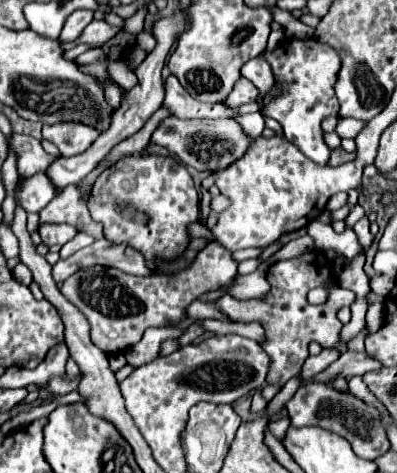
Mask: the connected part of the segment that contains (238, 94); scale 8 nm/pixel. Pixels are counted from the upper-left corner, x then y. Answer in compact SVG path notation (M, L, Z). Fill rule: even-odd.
M239 78L237 82L235 82L235 88L233 88L233 92L229 94L229 98L225 100L225 104L229 106L229 108L239 108L241 104L247 104L247 102L255 102L259 98L259 94L257 94L257 86L253 86L253 82L249 82L247 78Z

